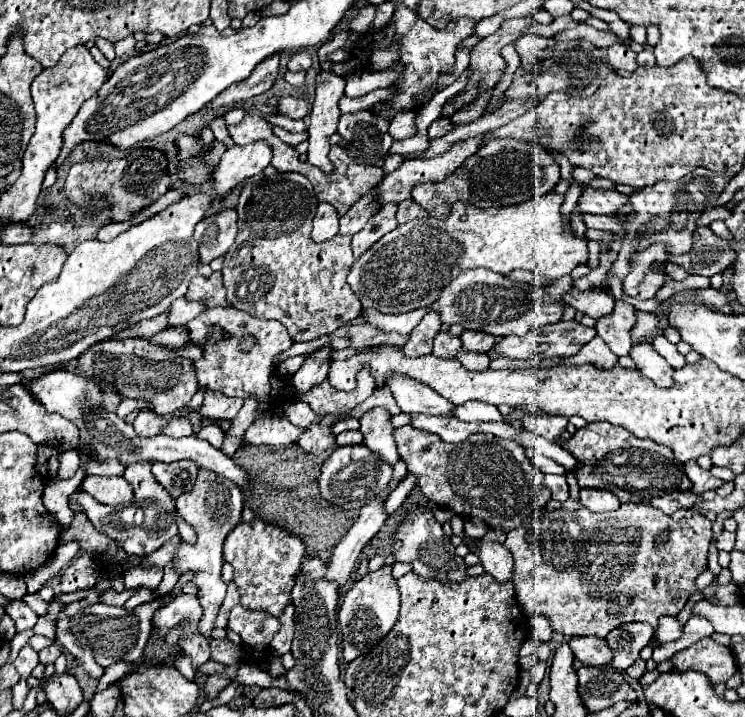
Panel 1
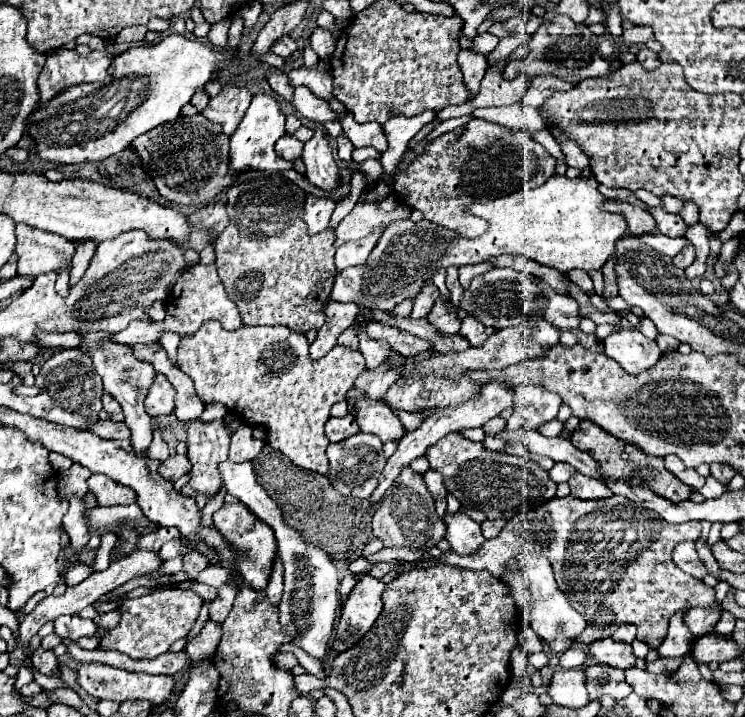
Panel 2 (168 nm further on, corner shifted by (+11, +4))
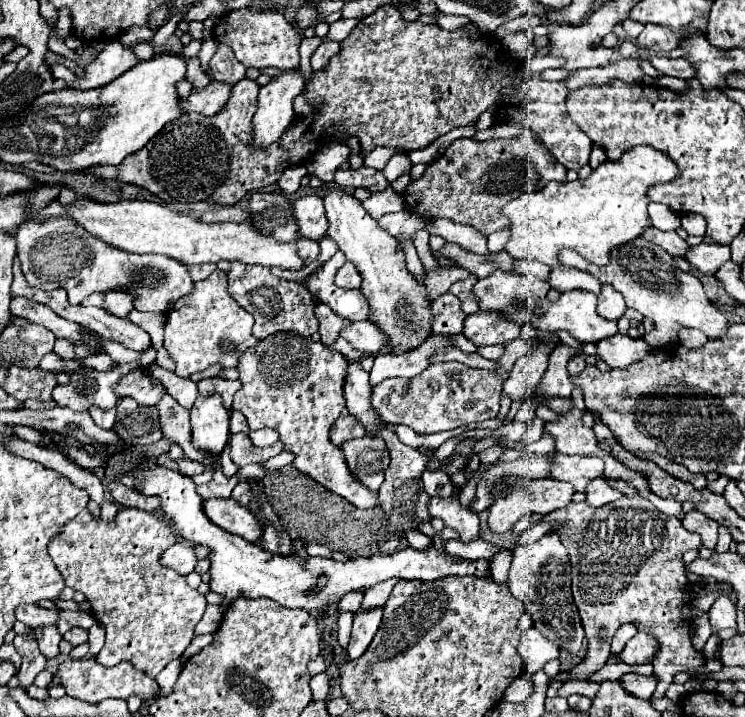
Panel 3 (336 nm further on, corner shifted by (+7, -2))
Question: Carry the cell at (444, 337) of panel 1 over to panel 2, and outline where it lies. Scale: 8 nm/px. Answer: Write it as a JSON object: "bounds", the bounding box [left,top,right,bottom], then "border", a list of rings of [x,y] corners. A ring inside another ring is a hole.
{"bounds":[427,298,459,334],"border":[[[439,298],[433,306],[433,310],[429,312],[429,318],[427,318],[441,334],[457,334],[459,332],[459,320],[453,312],[447,312],[445,306],[443,306],[443,298]]]}

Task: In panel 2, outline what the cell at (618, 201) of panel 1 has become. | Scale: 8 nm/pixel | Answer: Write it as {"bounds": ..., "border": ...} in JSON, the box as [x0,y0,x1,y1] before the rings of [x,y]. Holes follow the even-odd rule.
{"bounds":[603,200,657,236],"border":[[[605,200],[603,208],[607,212],[617,212],[617,214],[625,216],[625,222],[627,222],[631,234],[639,236],[639,234],[649,234],[649,232],[657,230],[653,216],[643,208],[637,208],[637,206],[631,206],[627,202],[619,202],[619,200]]]}

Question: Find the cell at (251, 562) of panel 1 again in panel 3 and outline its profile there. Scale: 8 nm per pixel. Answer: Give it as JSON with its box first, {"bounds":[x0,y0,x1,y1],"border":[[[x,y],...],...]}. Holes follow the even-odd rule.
{"bounds":[203,498,263,542],"border":[[[207,498],[203,500],[203,512],[213,524],[231,534],[237,534],[249,542],[257,542],[261,538],[263,526],[257,516],[233,498]]]}

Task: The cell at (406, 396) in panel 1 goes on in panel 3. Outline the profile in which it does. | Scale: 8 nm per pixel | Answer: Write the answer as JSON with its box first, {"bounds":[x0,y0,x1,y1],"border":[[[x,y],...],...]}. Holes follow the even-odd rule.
{"bounds":[341,320,385,354],"border":[[[361,320],[361,322],[353,322],[349,326],[345,326],[345,330],[341,330],[341,336],[357,350],[361,352],[369,352],[375,354],[381,348],[385,348],[385,334],[379,332],[377,326],[373,326],[369,320]]]}

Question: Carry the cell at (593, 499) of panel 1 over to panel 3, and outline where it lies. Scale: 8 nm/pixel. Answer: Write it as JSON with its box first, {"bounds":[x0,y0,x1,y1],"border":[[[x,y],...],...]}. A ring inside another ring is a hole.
{"bounds":[587,476,621,506],"border":[[[601,476],[601,478],[595,478],[589,486],[587,486],[587,504],[589,506],[605,506],[613,500],[619,500],[621,498],[621,492],[613,486],[607,484],[607,480]]]}

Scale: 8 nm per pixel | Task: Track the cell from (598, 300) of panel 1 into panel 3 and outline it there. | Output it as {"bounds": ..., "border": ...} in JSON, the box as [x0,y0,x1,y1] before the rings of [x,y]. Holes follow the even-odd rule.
{"bounds":[439,244,513,278],"border":[[[445,244],[439,250],[439,254],[445,256],[445,258],[449,258],[449,260],[455,260],[457,266],[469,270],[477,278],[485,278],[485,276],[489,276],[489,272],[493,272],[497,268],[513,272],[511,270],[511,262],[513,260],[511,260],[511,256],[507,252],[497,252],[497,254],[489,254],[489,256],[477,256],[473,252],[463,250],[457,244]]]}

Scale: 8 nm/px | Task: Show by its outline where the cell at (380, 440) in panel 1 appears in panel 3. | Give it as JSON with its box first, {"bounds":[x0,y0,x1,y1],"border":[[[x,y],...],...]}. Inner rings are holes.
{"bounds":[371,334,451,386],"border":[[[431,334],[417,350],[411,352],[403,352],[403,354],[383,354],[375,358],[373,370],[371,370],[371,386],[393,378],[393,376],[401,376],[401,378],[411,378],[421,374],[431,362],[429,358],[445,346],[451,346],[451,338],[445,334]]]}

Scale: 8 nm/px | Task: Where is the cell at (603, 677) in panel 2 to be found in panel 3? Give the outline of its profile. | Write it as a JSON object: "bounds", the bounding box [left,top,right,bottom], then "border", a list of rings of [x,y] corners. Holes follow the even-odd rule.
{"bounds":[621,674,657,700],"border":[[[625,674],[621,678],[621,684],[625,690],[629,690],[631,694],[635,694],[637,698],[643,698],[643,700],[651,700],[653,696],[653,690],[657,686],[657,678],[651,676],[639,676],[639,674]]]}

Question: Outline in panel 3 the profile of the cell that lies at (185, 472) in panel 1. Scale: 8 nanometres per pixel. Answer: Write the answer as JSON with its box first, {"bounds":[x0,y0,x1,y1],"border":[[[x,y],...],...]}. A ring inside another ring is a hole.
{"bounds":[179,458,205,476],"border":[[[189,458],[179,460],[179,472],[181,472],[183,476],[195,476],[195,474],[201,474],[203,470],[205,470],[205,466],[199,464],[199,462],[193,462],[193,460],[189,460]]]}

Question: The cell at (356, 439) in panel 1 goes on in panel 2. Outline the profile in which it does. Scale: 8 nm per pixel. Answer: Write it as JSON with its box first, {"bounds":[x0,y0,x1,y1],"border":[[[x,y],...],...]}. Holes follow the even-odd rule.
{"bounds":[325,414,359,442],"border":[[[347,414],[343,418],[331,418],[325,424],[325,434],[327,434],[329,442],[341,442],[357,432],[359,432],[359,424],[353,420],[351,414]]]}

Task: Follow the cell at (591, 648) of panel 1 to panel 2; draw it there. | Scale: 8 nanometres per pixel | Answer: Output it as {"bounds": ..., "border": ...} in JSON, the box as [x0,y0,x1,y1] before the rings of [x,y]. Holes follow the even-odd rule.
{"bounds":[587,638,635,670],"border":[[[603,638],[587,644],[587,652],[597,664],[607,664],[621,670],[635,666],[635,654],[631,652],[631,646],[613,642],[611,638]]]}

